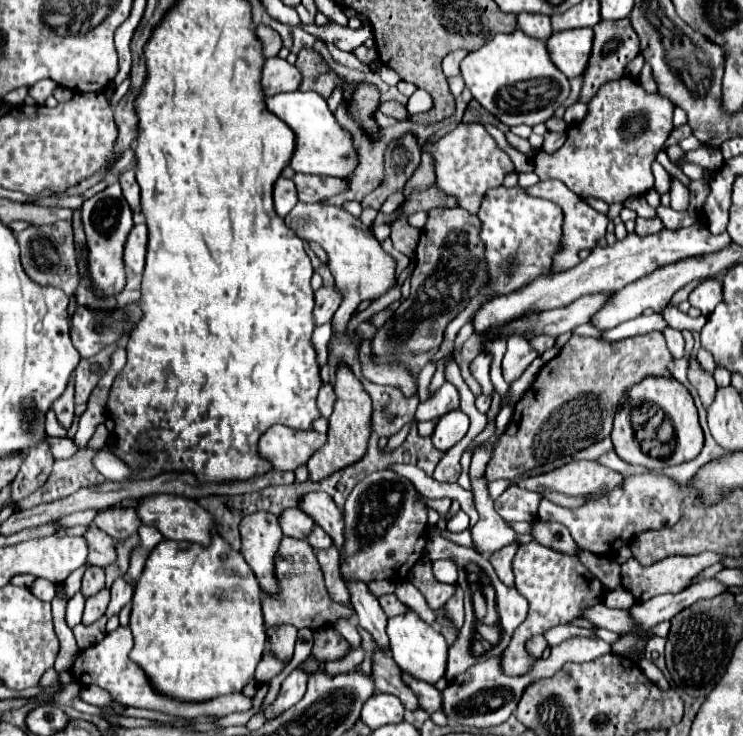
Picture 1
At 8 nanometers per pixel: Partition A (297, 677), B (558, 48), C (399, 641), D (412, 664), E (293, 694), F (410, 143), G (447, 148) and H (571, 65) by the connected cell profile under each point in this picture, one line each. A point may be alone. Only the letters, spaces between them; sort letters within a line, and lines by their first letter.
A E
B H
C D
F
G

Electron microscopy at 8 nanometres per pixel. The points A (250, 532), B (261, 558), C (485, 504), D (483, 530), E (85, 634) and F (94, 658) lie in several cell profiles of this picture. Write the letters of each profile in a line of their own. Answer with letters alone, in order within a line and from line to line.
A B
C D
E
F

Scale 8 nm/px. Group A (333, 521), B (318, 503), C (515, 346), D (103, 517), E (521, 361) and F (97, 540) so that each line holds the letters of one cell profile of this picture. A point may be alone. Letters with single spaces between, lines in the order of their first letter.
A B
C E
D
F

